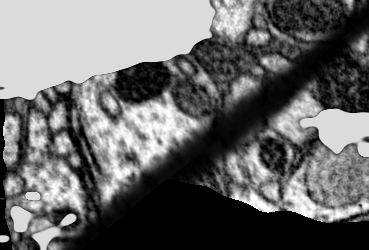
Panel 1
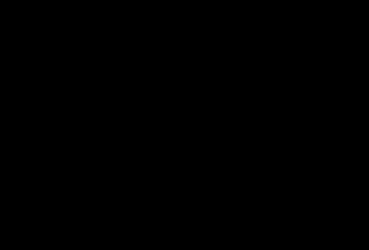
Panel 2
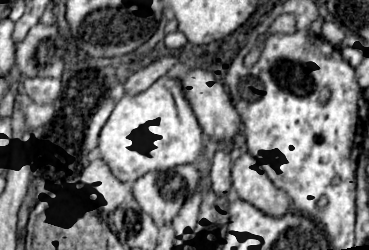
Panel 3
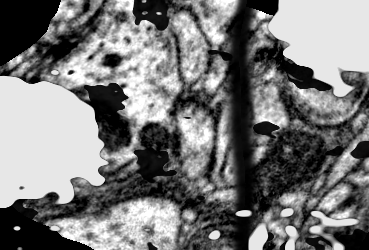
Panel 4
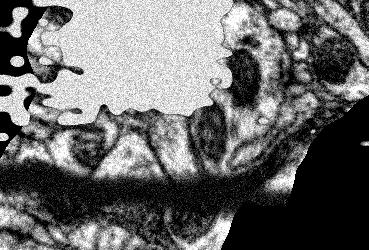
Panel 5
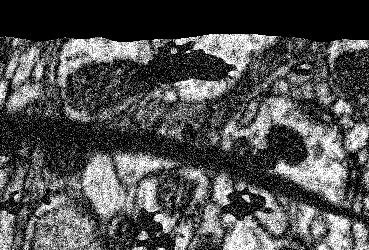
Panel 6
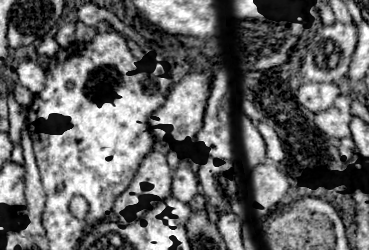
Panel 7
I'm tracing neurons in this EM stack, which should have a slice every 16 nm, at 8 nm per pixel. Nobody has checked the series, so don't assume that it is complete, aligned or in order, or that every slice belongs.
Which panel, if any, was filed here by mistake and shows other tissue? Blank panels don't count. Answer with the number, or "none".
none

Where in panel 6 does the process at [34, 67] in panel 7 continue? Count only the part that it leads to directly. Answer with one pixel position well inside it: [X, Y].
[354, 140]

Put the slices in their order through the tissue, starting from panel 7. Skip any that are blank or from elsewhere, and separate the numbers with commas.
7, 6, 5, 4, 3, 1

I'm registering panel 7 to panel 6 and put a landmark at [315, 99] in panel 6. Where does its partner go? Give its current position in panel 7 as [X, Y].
[72, 38]

